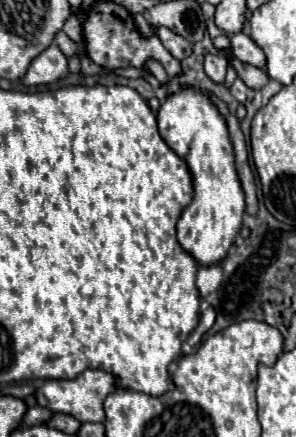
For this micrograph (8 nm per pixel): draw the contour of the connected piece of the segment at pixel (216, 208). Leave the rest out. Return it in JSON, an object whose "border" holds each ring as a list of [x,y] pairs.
{"border":[[[182,87],[178,93],[172,93],[166,97],[166,101],[158,109],[158,129],[166,145],[182,159],[186,159],[192,179],[194,179],[194,199],[192,203],[182,211],[176,231],[178,231],[178,243],[200,263],[200,265],[212,265],[220,263],[230,245],[234,243],[242,217],[244,217],[244,191],[240,187],[236,167],[234,167],[234,151],[232,151],[232,141],[228,135],[228,125],[214,101],[204,95],[196,87]]]}

